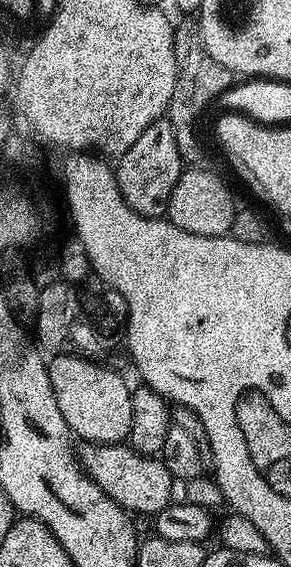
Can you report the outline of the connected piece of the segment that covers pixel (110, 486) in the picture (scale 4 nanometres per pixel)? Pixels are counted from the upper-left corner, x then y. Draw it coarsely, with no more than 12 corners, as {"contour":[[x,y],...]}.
{"contour":[[129,444],[80,449],[80,464],[131,514],[159,513],[175,478]]}

